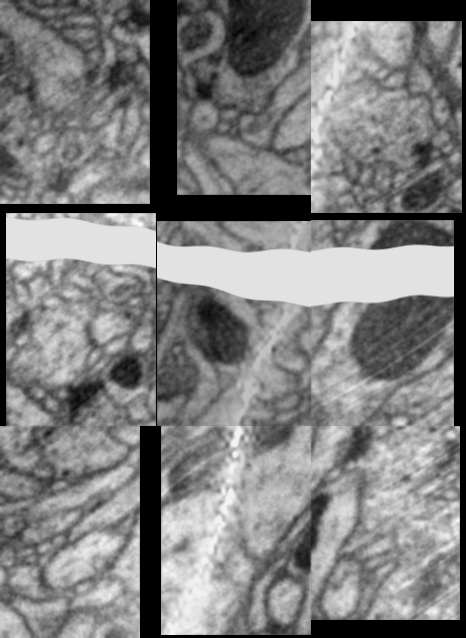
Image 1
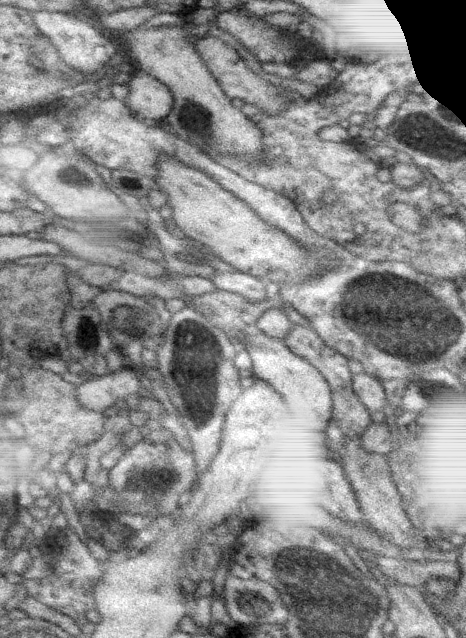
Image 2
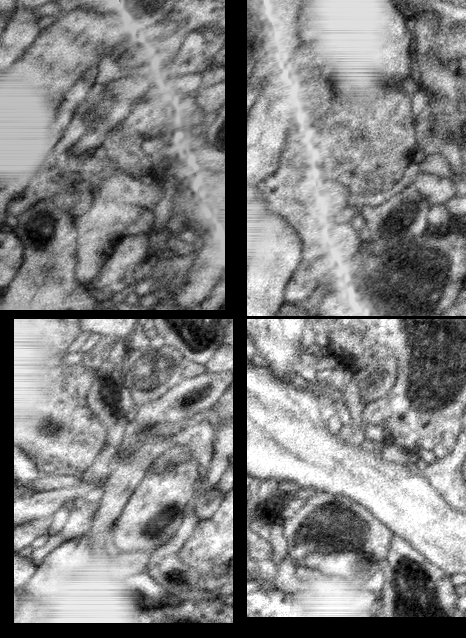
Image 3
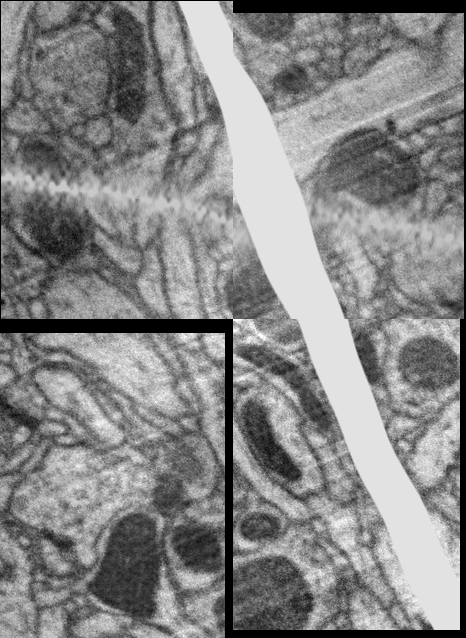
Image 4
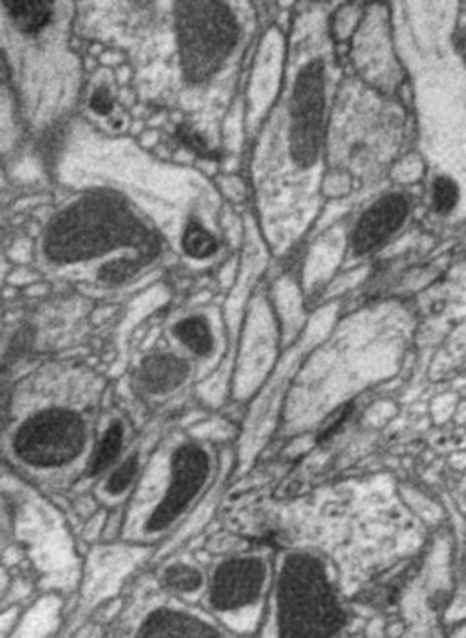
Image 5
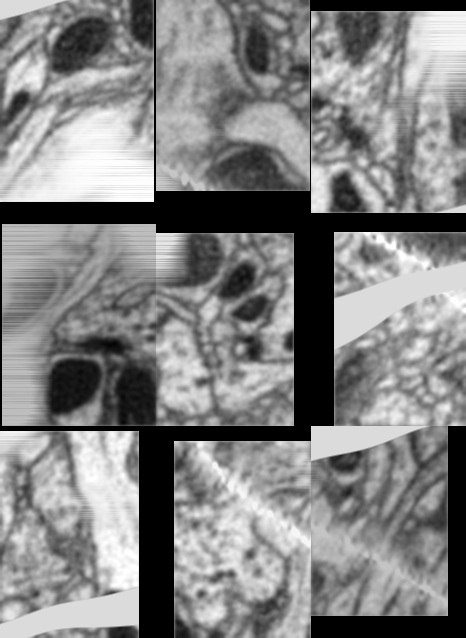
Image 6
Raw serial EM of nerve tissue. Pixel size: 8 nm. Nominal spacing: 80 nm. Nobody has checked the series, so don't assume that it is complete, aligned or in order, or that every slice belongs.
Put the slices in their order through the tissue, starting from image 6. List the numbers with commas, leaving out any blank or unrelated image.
6, 5, 4, 3, 2, 1

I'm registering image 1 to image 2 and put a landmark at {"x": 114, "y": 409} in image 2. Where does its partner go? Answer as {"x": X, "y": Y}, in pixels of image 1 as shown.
{"x": 125, "y": 306}

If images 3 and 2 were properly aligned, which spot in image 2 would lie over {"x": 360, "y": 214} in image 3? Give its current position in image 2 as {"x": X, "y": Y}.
{"x": 394, "y": 407}

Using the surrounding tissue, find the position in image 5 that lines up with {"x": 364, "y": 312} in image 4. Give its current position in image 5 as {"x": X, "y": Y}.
{"x": 123, "y": 365}

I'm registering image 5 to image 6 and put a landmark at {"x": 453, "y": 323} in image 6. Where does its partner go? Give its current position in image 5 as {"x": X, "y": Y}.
{"x": 122, "y": 298}

